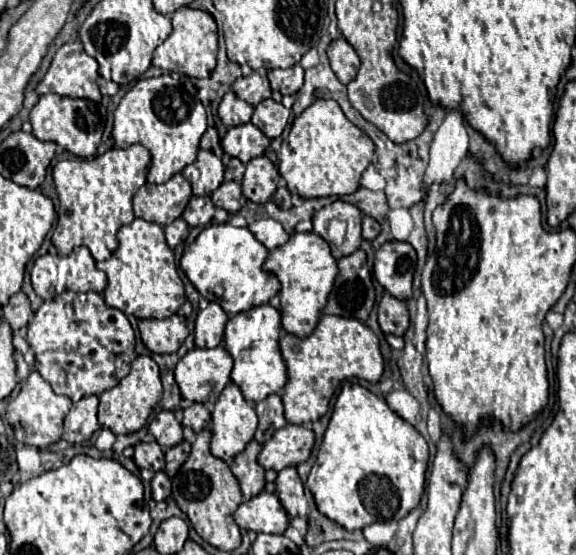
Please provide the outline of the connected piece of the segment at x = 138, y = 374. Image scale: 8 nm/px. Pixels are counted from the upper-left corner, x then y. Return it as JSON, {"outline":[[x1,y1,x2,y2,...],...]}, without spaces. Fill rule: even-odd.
{"outline":[[139,355,133,363,131,363,131,371,127,377,123,377,117,387,101,393,99,397,99,423,107,429,111,429,115,435,123,435,123,433,133,433,139,431,151,411,155,409,155,405,159,403,163,393,163,385,159,379,159,367,151,357,143,357]]}

